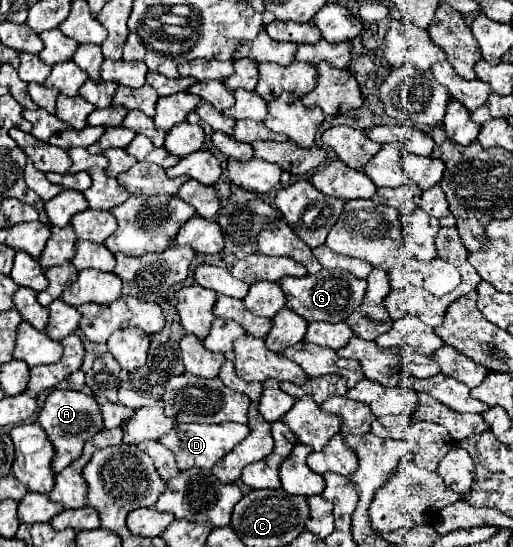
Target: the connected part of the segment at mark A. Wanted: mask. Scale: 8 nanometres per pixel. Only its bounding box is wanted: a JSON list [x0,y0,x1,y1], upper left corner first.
[37,390,103,472]

